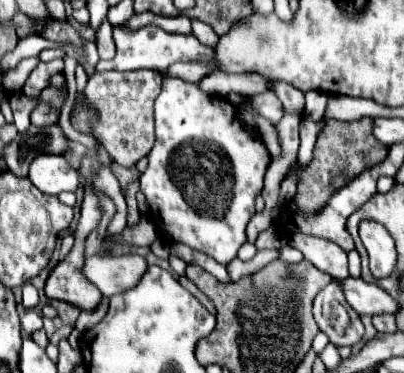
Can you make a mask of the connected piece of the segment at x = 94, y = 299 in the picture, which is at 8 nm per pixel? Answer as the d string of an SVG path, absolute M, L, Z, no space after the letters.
M75 240L73 250L61 260L49 274L45 282L45 296L55 300L65 300L83 310L93 310L101 302L101 292L81 278L81 262L83 262L83 242Z

